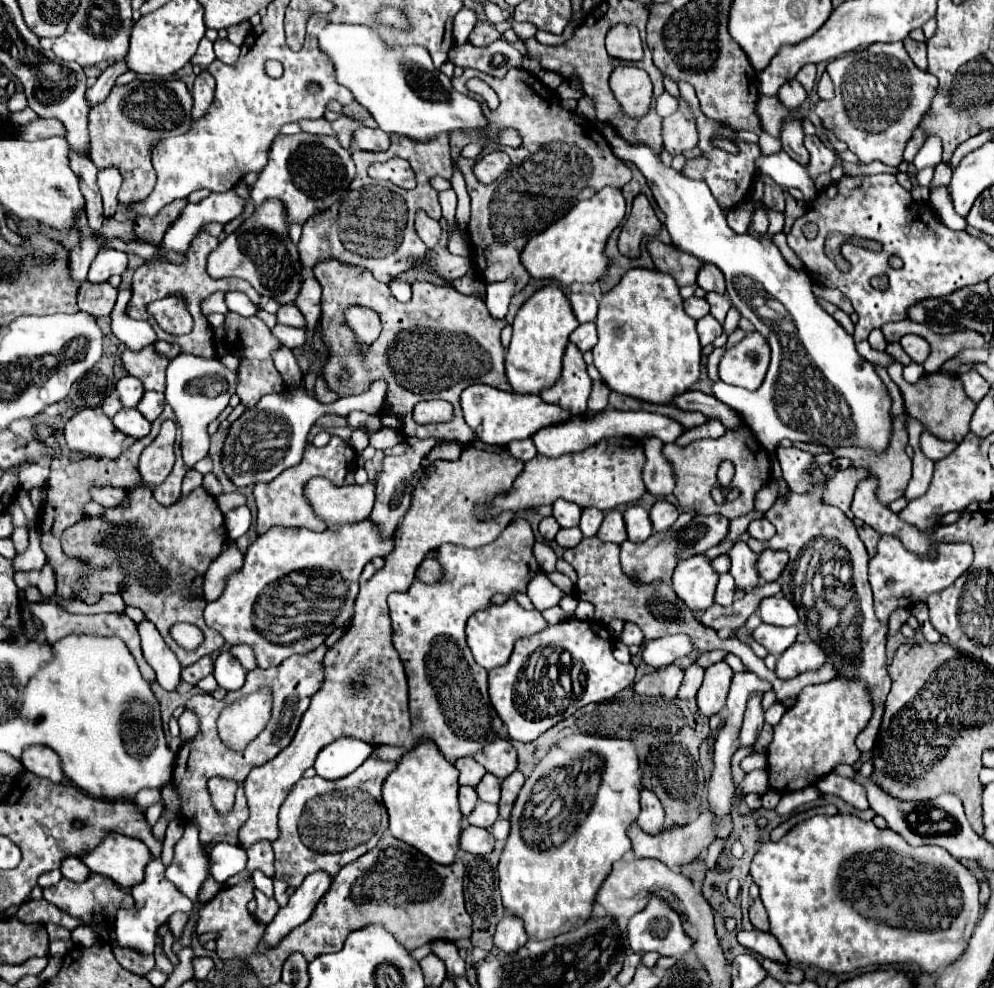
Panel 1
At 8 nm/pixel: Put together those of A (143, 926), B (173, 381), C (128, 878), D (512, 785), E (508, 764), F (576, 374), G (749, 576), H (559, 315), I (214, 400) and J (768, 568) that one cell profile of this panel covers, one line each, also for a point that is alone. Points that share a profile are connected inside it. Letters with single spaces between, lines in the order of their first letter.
A
B I
C
D
E
F
G
H
J

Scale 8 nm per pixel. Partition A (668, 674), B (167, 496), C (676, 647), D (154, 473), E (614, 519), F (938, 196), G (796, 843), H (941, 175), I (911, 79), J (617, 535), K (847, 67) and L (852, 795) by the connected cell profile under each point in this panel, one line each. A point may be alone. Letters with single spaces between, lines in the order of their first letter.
A
B
C
D
E J
F
G
H
I K
L

